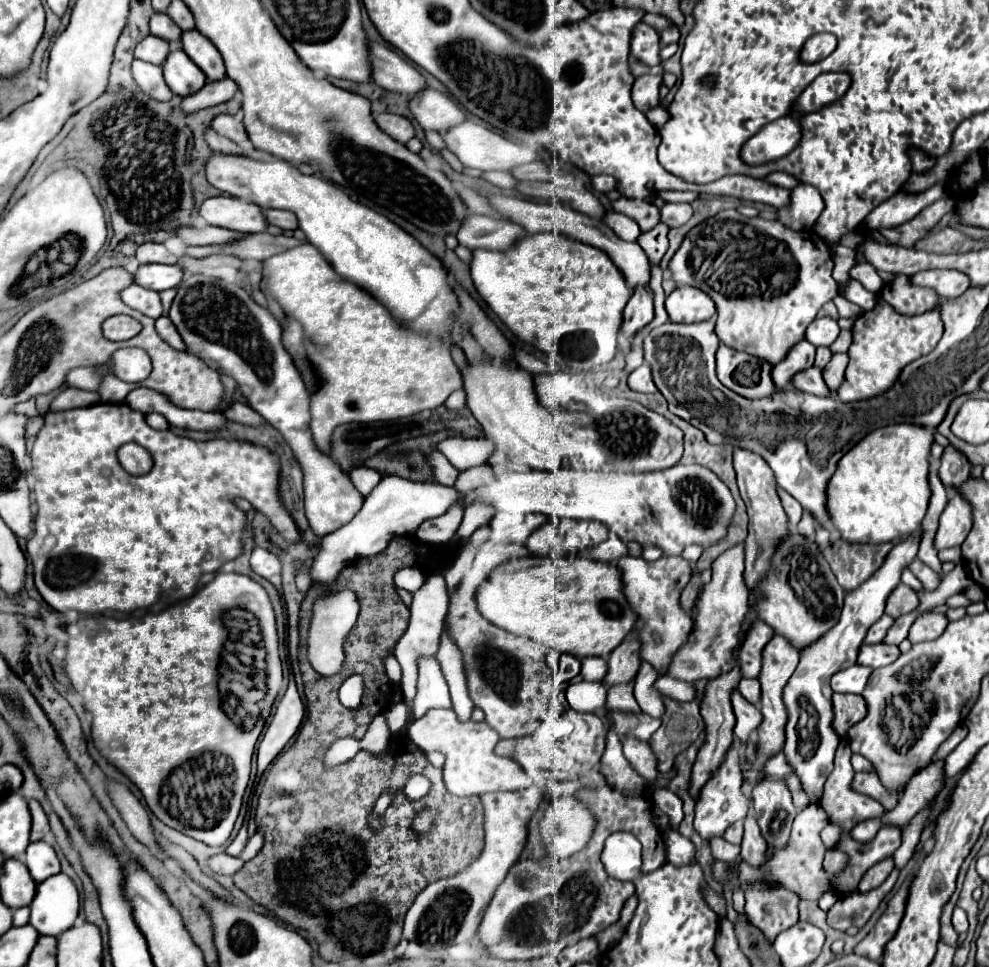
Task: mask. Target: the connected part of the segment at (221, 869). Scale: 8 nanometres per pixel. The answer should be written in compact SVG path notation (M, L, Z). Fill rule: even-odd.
M216 854L208 860L208 866L216 872L216 874L224 874L224 876L234 876L240 866L244 866L244 862L240 862L240 858L228 856L228 854Z

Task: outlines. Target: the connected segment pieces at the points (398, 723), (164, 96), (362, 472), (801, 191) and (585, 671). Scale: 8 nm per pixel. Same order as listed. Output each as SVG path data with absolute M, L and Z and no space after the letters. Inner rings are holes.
M398 702L398 704L390 706L384 712L384 716L386 716L386 724L388 724L390 732L398 732L406 724L406 720L408 720L408 710L406 710L404 702Z
M134 60L132 78L140 86L140 90L144 90L144 94L148 94L150 98L156 98L160 102L168 102L168 98L172 98L172 92L168 90L168 86L162 78L160 66L154 66L154 64L148 64L142 60Z
M360 466L360 468L354 468L350 470L350 478L354 482L354 486L358 488L360 494L368 496L372 492L372 488L380 482L380 474L374 470L374 468L368 468L368 466Z
M796 186L790 192L790 202L776 210L778 220L792 230L810 230L824 210L822 196L814 186Z
M582 658L582 676L584 680L602 680L606 674L606 660L604 658Z

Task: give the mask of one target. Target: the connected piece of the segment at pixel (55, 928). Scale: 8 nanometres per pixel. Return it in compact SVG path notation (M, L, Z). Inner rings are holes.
M54 874L36 888L30 904L30 924L44 936L60 936L74 926L80 912L80 894L66 874Z

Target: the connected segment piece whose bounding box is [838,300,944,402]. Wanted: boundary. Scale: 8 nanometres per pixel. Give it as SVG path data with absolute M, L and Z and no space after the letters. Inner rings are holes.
M878 300L876 308L864 312L852 326L854 340L848 350L850 364L846 368L846 378L838 390L838 398L842 402L856 402L886 392L908 362L930 354L936 348L943 332L944 325L937 310L917 316L902 316L884 300Z

